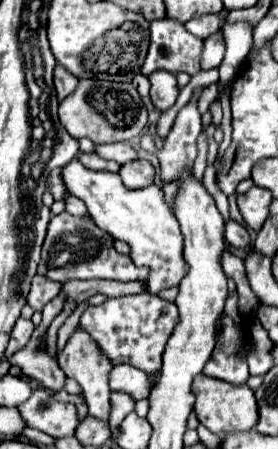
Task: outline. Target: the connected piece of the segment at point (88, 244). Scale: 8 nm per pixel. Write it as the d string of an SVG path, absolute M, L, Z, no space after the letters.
M62 212L58 216L52 216L48 224L48 234L42 246L42 260L38 264L38 274L56 282L66 280L120 280L120 282L146 282L150 268L136 266L130 256L124 256L116 252L114 238L108 232L102 232L94 220L70 216L68 212Z

